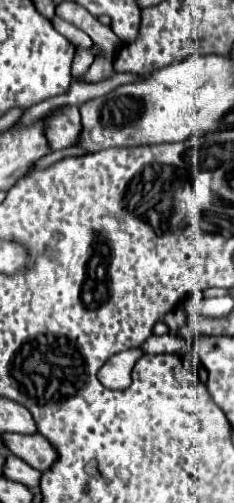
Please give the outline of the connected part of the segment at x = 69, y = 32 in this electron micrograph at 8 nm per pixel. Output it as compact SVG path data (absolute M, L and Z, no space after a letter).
M55 16L53 20L53 26L55 26L55 30L57 32L61 32L75 48L79 48L79 50L85 50L85 48L91 48L93 46L93 42L91 42L91 38L81 30L81 28L77 28L77 26L73 26L71 22L65 22L65 20L61 20L59 16Z

